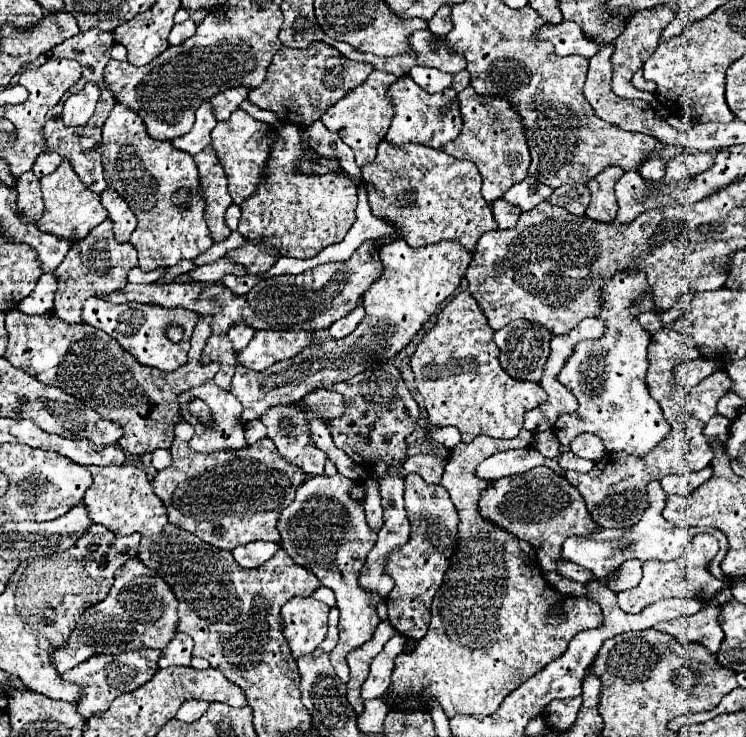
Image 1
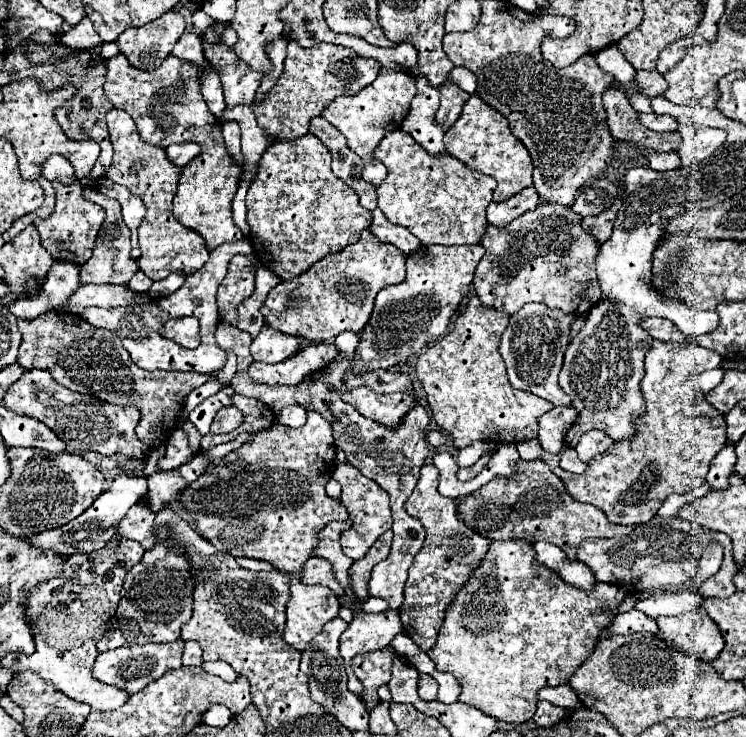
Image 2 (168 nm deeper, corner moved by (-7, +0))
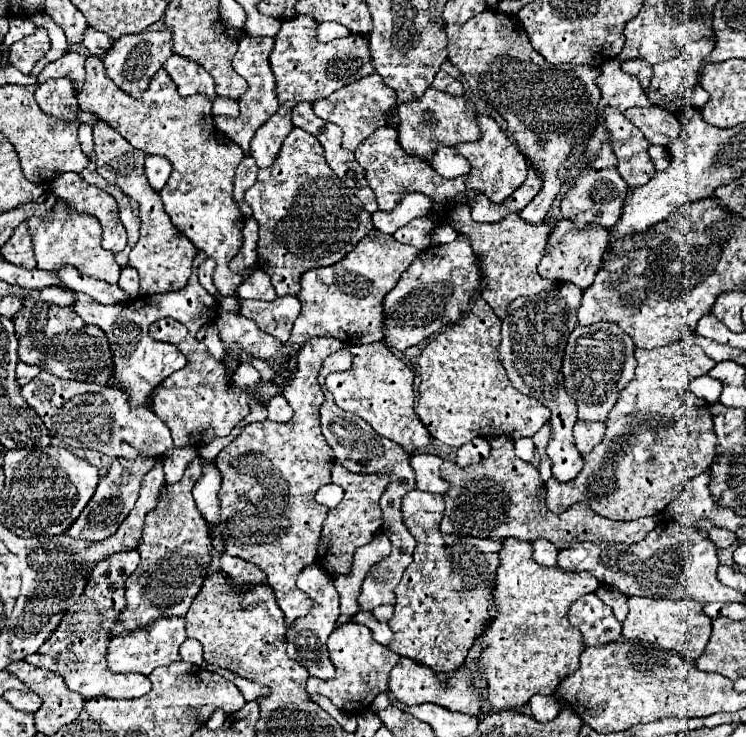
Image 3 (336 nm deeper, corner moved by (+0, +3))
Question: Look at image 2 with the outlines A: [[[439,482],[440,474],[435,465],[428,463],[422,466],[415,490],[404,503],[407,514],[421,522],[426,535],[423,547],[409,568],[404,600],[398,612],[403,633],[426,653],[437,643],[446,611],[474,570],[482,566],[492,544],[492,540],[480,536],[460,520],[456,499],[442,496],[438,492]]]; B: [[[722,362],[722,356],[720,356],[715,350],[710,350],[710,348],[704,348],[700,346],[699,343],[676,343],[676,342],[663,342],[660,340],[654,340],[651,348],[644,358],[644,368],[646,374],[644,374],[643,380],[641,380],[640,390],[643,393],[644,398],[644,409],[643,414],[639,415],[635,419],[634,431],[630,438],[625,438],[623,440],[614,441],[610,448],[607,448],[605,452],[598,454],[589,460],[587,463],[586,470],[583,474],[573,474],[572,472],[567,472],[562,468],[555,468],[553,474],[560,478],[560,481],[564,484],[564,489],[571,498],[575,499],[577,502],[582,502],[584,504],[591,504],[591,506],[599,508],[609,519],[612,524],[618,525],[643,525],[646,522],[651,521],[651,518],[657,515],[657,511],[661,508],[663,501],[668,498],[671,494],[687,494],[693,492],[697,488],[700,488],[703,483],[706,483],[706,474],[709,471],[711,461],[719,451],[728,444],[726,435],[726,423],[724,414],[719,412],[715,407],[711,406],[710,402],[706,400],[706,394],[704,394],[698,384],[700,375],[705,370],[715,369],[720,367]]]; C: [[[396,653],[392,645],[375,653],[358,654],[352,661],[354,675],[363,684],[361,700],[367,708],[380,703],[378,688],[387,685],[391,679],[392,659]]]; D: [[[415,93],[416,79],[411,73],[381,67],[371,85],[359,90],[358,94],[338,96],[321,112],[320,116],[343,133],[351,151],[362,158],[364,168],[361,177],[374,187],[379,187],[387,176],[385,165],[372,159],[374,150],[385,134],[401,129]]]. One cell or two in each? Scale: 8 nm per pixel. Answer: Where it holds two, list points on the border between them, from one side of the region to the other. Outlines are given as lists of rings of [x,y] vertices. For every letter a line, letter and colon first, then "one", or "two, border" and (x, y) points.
A: one
B: one
C: one
D: one

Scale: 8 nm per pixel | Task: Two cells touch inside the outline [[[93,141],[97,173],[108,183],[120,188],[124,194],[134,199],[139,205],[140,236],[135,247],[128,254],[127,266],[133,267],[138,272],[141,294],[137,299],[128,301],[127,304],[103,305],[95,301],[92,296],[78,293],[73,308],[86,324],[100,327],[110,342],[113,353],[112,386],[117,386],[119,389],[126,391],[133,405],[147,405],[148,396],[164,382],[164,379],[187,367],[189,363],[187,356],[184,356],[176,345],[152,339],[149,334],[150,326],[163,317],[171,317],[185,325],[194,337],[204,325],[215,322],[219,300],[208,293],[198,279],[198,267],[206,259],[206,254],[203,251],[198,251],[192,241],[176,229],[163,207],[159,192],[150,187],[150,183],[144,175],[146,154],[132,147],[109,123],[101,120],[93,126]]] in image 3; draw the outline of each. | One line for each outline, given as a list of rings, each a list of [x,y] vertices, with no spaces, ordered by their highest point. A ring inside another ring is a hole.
[[[101,120],[93,126],[93,141],[97,173],[139,205],[140,236],[128,254],[127,266],[138,272],[141,294],[155,295],[182,289],[191,277],[194,257],[199,251],[184,233],[176,229],[163,207],[159,192],[150,187],[144,175],[146,154],[132,147],[109,123]]]
[[[203,251],[198,252],[194,257],[191,277],[186,286],[177,291],[155,295],[140,294],[127,304],[116,305],[103,305],[85,293],[77,294],[74,311],[86,324],[96,325],[104,331],[113,353],[112,386],[126,391],[133,405],[147,405],[148,396],[164,379],[187,367],[189,363],[187,356],[176,345],[152,339],[149,334],[150,326],[163,317],[171,317],[185,325],[194,337],[204,325],[216,320],[219,300],[208,293],[198,279],[198,267],[206,257]]]

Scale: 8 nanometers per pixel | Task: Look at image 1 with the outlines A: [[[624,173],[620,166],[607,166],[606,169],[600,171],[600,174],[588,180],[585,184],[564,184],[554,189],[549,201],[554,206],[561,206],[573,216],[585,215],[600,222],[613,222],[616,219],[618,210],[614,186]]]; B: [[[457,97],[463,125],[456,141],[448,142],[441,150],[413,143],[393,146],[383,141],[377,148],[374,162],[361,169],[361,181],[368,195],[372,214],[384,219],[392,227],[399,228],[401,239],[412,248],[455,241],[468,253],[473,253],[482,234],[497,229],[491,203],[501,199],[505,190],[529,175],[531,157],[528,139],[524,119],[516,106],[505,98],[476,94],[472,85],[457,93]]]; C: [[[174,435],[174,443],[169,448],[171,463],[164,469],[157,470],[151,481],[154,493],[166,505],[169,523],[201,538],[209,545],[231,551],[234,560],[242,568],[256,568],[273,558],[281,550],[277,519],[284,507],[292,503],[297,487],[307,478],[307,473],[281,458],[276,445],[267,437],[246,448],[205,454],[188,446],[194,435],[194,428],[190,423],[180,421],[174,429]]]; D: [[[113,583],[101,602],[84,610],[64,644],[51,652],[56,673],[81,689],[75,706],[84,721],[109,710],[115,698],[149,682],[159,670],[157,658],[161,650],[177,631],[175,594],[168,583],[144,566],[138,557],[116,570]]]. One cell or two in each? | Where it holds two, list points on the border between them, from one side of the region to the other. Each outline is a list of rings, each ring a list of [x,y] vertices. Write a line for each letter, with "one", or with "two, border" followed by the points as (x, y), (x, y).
A: two, border (585, 184), (590, 194), (585, 214)
B: two, border (442, 150), (454, 157), (467, 159), (476, 167), (481, 177), (481, 195), (490, 203)
C: two, border (278, 543), (271, 540), (255, 540), (238, 545), (231, 551)
D: two, border (160, 651), (156, 648), (142, 648), (124, 651), (118, 655), (96, 654), (60, 674)

